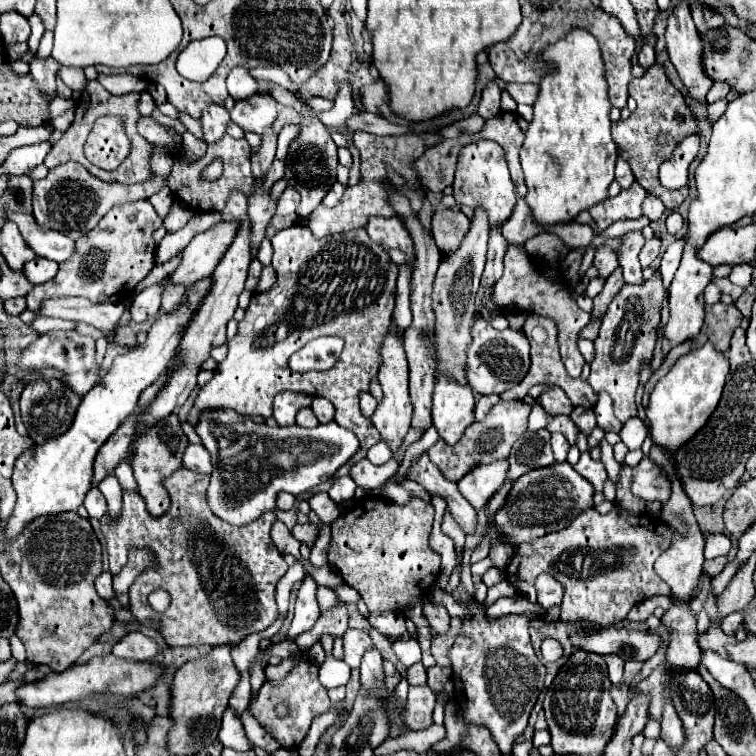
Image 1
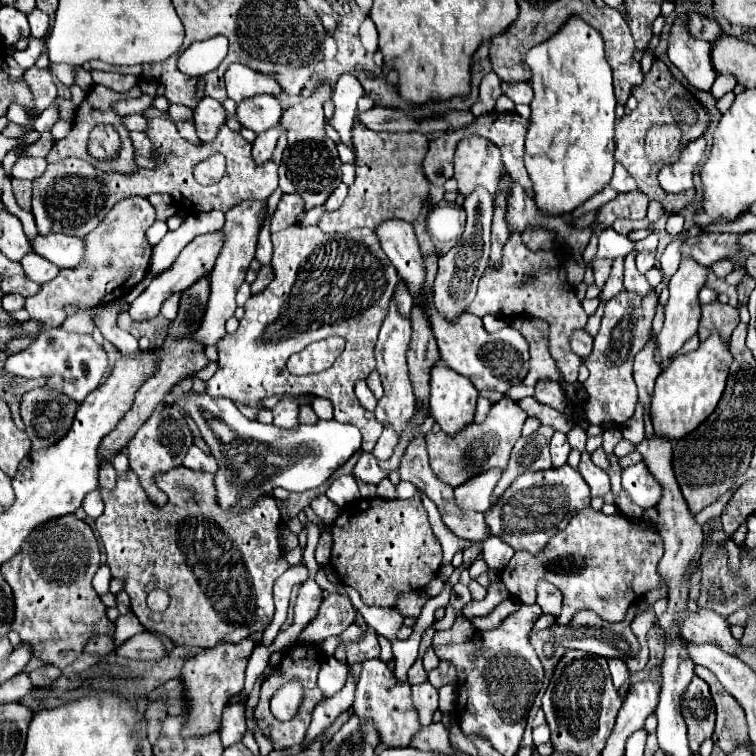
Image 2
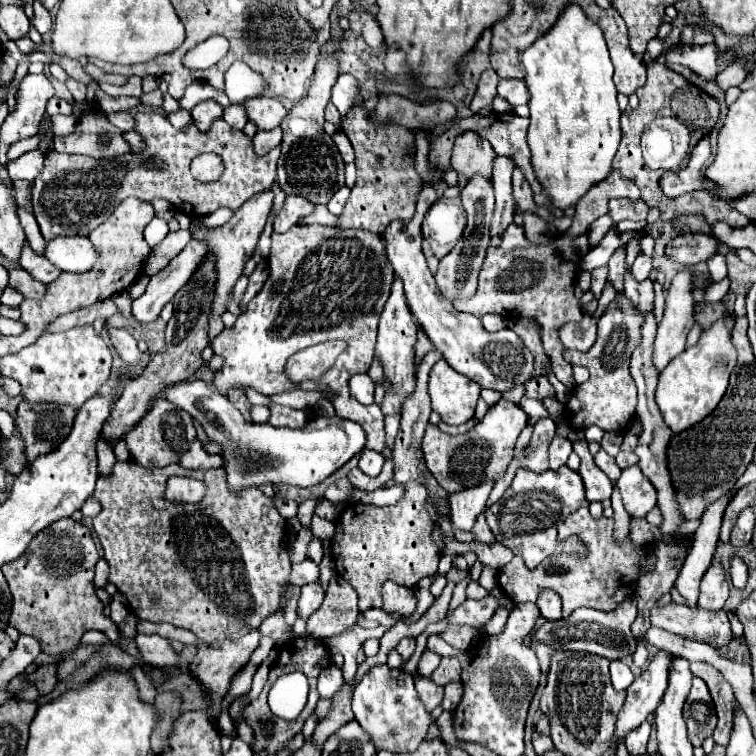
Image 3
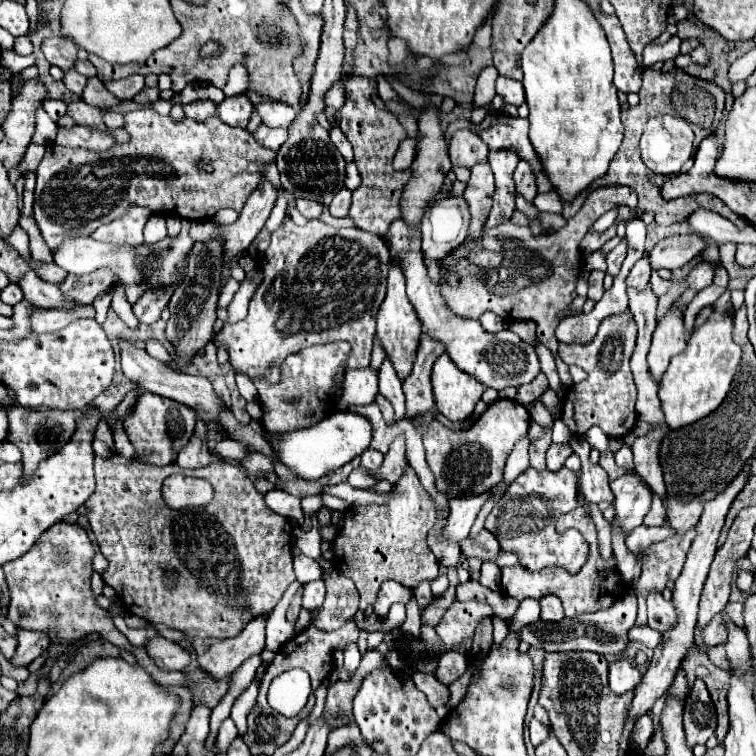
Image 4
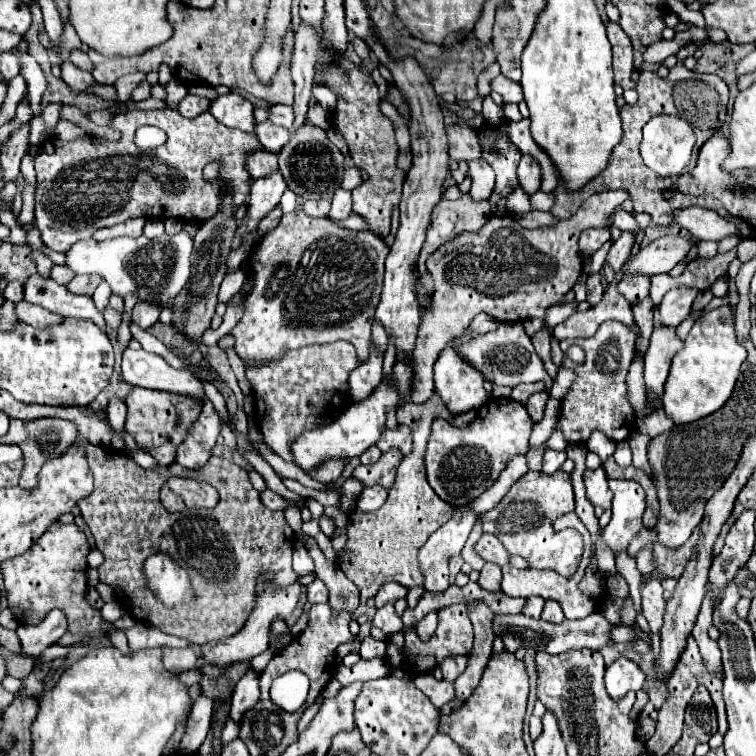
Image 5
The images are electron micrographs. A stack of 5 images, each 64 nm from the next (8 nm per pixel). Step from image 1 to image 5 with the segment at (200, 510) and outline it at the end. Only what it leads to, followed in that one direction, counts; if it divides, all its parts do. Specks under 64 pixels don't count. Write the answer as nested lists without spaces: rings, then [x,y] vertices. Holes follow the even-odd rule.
[[[88,442],[84,448],[94,474],[94,492],[80,500],[78,508],[96,540],[96,548],[104,554],[104,564],[98,568],[100,582],[114,588],[120,606],[136,620],[184,638],[190,644],[222,640],[240,632],[254,610],[256,582],[260,576],[284,588],[298,578],[292,570],[294,532],[284,512],[272,512],[260,502],[260,494],[250,484],[244,468],[212,456],[200,470],[186,470],[176,462],[164,468],[144,470],[120,450],[116,450],[116,456],[110,456],[106,448],[96,448]],[[172,476],[212,484],[220,494],[218,504],[210,510],[200,510],[204,514],[168,512],[158,492]],[[156,552],[168,554],[188,572],[194,602],[168,608],[156,600],[144,576],[144,562]]]

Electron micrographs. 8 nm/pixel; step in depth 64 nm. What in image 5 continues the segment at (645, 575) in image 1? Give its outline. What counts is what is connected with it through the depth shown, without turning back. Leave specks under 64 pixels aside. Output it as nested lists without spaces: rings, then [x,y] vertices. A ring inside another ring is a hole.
[[[568,512],[568,514],[560,516],[560,518],[554,522],[554,528],[556,528],[556,530],[574,528],[574,530],[578,530],[578,532],[584,536],[584,544],[586,544],[586,546],[584,546],[584,556],[582,556],[582,562],[580,562],[580,566],[578,566],[578,572],[576,572],[572,578],[564,578],[564,576],[560,576],[558,572],[554,572],[554,570],[534,570],[534,568],[518,570],[518,568],[512,568],[512,566],[504,566],[504,568],[502,568],[502,574],[504,574],[504,578],[502,578],[502,592],[508,594],[508,596],[520,596],[520,598],[528,598],[528,596],[540,596],[540,598],[544,598],[544,600],[546,600],[546,598],[554,598],[556,602],[560,602],[560,606],[562,606],[562,610],[564,610],[564,614],[566,614],[566,618],[570,618],[570,620],[574,620],[574,618],[584,618],[584,616],[596,612],[596,610],[604,604],[604,600],[606,600],[606,592],[602,592],[602,594],[588,594],[588,592],[582,592],[582,590],[578,588],[578,584],[580,584],[580,580],[582,580],[582,576],[584,576],[584,572],[586,572],[590,560],[592,560],[592,538],[590,538],[588,528],[586,528],[586,526],[582,524],[582,520],[576,516],[576,512]]]

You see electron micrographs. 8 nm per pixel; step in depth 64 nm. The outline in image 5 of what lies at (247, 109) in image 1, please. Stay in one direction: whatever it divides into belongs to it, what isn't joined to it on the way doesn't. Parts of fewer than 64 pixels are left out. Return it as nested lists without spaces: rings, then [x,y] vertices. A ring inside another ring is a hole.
[[[280,104],[268,106],[268,120],[270,120],[272,124],[284,126],[284,128],[292,128],[292,122],[294,122],[292,106],[280,106]]]

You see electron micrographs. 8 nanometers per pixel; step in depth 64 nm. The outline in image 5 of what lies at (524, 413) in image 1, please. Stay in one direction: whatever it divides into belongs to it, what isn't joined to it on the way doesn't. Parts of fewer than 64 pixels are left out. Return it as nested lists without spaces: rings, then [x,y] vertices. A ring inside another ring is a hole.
[[[508,398],[488,400],[476,420],[466,428],[454,428],[446,420],[436,418],[432,422],[432,434],[426,446],[426,472],[434,492],[450,506],[464,506],[486,492],[506,468],[514,454],[528,452],[528,438],[532,432],[532,420],[520,402]]]

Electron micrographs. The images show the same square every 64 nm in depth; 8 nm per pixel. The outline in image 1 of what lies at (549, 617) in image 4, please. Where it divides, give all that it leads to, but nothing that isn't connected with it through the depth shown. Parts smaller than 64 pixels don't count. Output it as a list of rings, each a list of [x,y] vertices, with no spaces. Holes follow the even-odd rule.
[[[540,574],[536,578],[536,592],[538,592],[538,604],[542,608],[552,608],[558,606],[562,602],[562,592],[564,588],[560,586],[560,582],[556,578],[552,578],[550,574]]]

